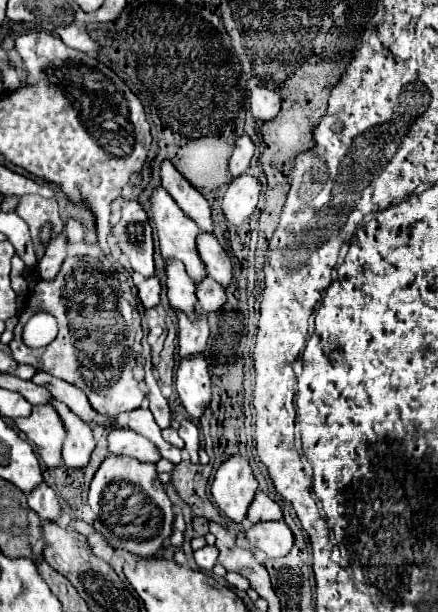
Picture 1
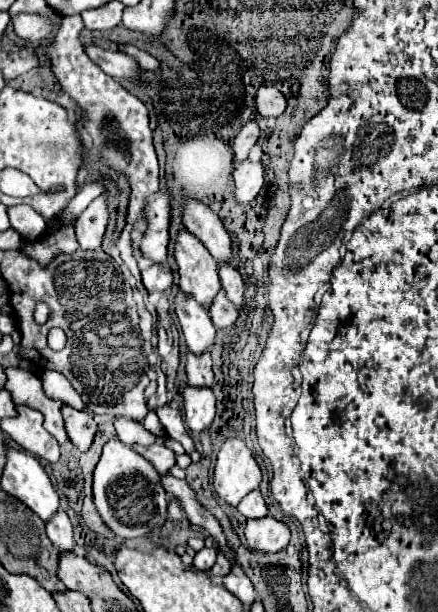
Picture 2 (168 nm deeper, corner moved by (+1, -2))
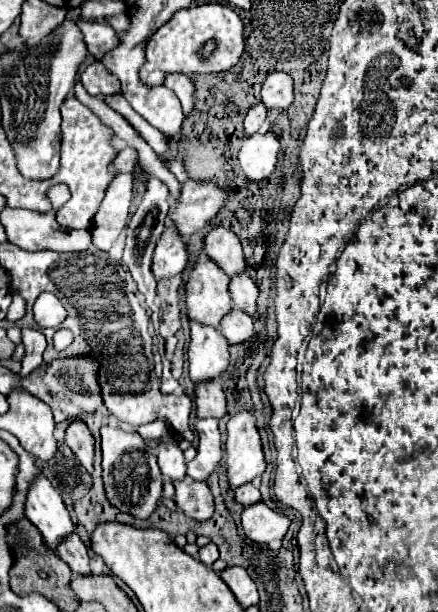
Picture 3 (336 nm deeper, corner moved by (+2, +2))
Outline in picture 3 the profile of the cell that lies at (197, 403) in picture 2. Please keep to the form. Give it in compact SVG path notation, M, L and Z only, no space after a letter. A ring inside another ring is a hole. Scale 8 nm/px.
M196 418L194 430L199 436L196 457L188 462L186 474L194 480L206 480L222 460L222 442L216 418Z

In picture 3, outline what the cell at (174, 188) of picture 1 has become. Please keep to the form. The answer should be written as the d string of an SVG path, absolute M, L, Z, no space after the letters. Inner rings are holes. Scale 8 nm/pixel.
M222 226L212 228L204 236L204 252L228 274L234 276L236 272L244 270L244 254L238 236Z

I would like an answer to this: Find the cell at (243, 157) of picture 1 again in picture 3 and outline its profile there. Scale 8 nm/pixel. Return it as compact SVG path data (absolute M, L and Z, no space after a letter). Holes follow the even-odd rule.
M256 104L248 110L246 118L244 118L244 132L246 136L252 136L254 132L258 132L258 128L262 126L262 122L266 120L266 108L264 104Z

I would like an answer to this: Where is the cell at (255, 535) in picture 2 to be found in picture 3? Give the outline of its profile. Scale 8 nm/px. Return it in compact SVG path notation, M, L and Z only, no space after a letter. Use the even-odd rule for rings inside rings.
M264 502L252 504L242 512L244 534L258 544L268 544L272 540L282 540L290 526L290 518L270 510Z

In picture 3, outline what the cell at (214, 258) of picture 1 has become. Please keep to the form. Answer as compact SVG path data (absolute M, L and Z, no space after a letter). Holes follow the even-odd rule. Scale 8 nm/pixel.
M242 272L242 274L234 274L230 278L230 286L228 286L230 294L232 294L232 302L236 308L244 310L246 314L254 314L256 312L256 296L258 296L258 288L254 284L254 280Z

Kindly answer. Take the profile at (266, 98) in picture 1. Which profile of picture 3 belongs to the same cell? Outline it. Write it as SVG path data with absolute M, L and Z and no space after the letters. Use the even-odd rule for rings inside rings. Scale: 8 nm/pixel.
M272 72L262 84L262 104L272 110L272 108L288 108L294 100L292 96L292 78L284 72Z

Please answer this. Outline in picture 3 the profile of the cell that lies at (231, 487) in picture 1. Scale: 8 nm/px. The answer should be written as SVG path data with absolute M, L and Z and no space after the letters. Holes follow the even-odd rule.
M240 412L226 424L226 466L226 478L232 488L252 482L266 470L252 412Z

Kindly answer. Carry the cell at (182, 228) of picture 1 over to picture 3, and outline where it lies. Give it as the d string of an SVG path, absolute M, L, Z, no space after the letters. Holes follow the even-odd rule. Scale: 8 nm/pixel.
M206 252L196 254L194 268L184 286L188 316L200 324L212 324L218 328L220 318L232 310L228 280L230 276L226 276Z

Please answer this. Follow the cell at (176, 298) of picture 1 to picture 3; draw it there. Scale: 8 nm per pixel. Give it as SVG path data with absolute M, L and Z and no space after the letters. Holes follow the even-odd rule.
M190 320L190 344L188 344L188 364L192 382L218 380L226 372L230 362L228 340L214 326Z

